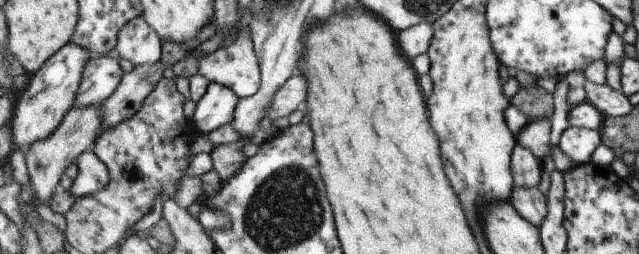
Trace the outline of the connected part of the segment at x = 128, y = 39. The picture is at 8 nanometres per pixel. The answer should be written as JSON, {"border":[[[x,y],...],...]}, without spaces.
{"border":[[[139,17],[122,28],[116,50],[134,66],[154,65],[161,60],[163,44],[157,32]]]}

